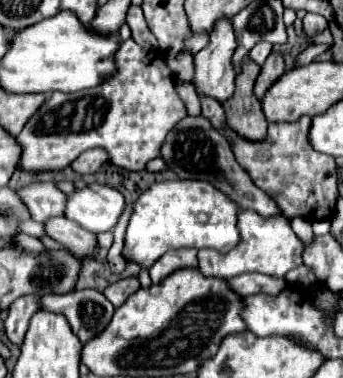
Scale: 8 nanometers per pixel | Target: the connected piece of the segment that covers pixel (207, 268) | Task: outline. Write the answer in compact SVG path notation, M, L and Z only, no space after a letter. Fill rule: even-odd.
M243 210L241 214L237 214L237 228L241 240L227 254L209 248L197 254L201 274L205 274L207 278L233 278L243 272L261 272L261 274L273 274L275 278L285 278L289 270L297 268L303 262L301 260L303 242L295 236L295 232L291 230L291 222L285 216L263 218L253 210Z

